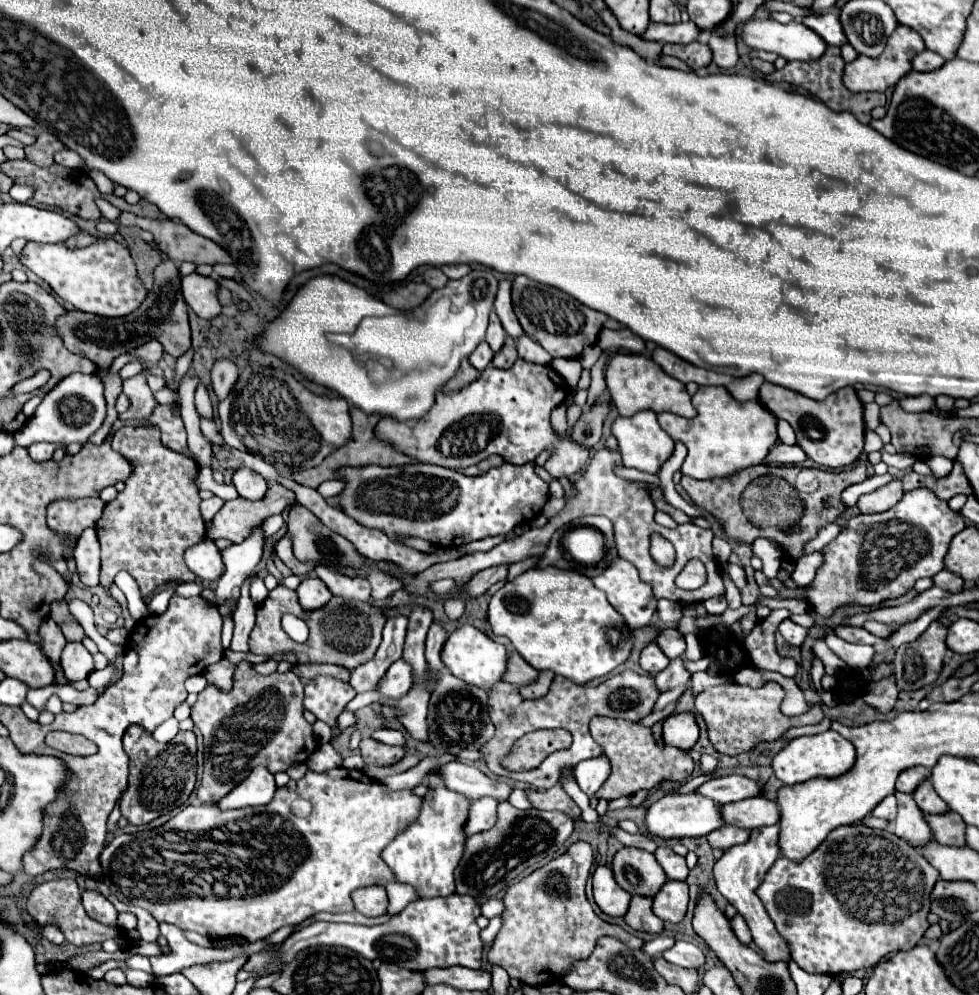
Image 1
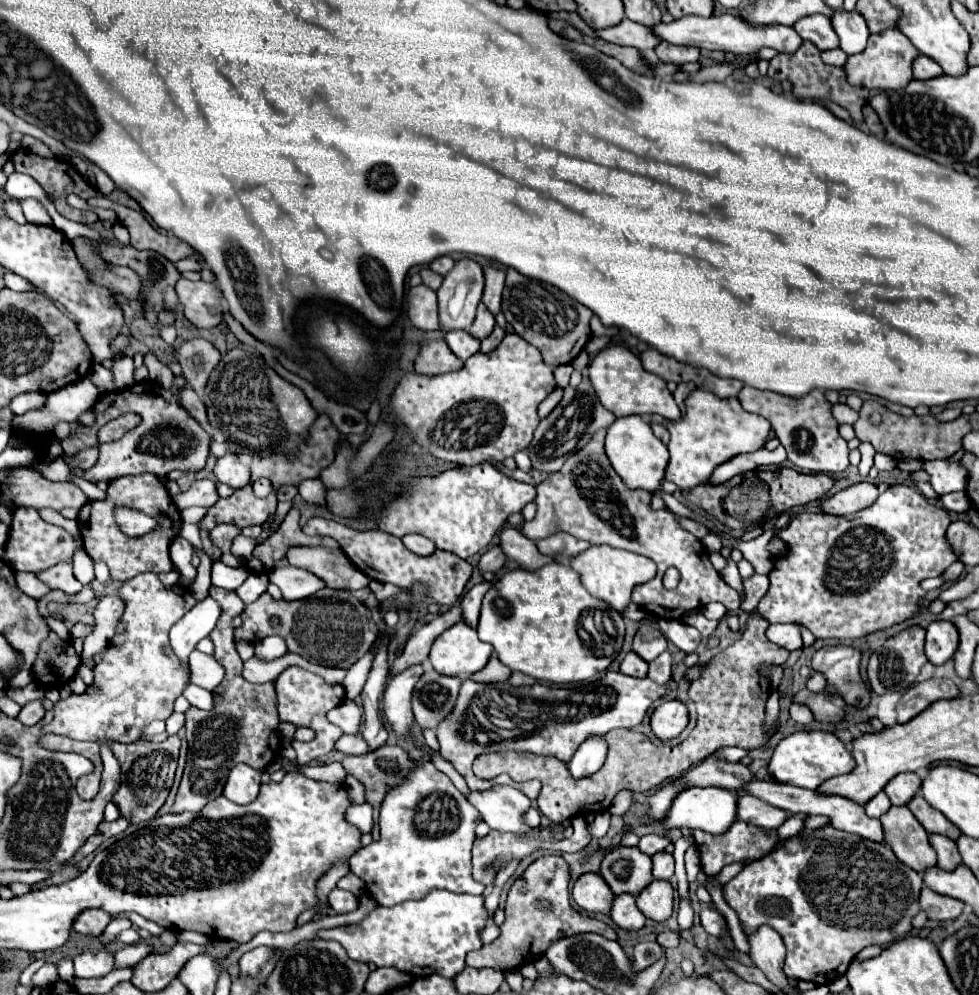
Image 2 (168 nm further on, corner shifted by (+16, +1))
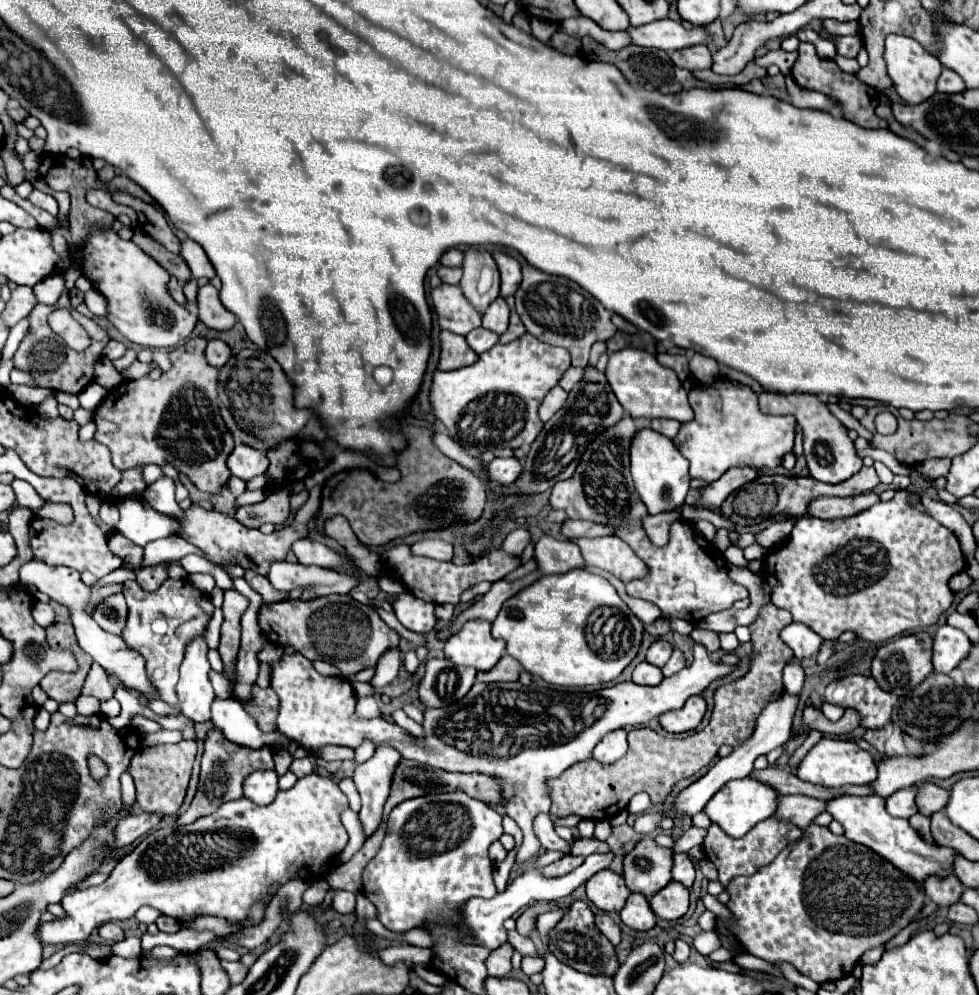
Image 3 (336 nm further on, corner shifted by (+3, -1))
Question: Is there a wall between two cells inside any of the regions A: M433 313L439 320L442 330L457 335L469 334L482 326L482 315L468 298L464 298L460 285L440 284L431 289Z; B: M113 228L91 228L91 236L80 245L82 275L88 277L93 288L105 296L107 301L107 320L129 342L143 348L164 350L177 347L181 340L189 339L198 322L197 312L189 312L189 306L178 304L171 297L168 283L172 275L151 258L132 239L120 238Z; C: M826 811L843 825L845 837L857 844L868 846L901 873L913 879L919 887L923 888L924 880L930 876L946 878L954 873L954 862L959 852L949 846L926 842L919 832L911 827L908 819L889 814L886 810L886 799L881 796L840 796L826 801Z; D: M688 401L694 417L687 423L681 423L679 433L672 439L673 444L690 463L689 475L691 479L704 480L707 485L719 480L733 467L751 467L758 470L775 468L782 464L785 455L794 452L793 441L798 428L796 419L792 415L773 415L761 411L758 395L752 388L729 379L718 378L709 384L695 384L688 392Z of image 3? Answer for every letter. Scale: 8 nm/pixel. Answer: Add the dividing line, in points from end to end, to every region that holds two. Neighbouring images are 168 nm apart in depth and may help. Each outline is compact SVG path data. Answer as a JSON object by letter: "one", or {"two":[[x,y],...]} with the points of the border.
{"A":"one","B":"one","C":"one","D":"one"}

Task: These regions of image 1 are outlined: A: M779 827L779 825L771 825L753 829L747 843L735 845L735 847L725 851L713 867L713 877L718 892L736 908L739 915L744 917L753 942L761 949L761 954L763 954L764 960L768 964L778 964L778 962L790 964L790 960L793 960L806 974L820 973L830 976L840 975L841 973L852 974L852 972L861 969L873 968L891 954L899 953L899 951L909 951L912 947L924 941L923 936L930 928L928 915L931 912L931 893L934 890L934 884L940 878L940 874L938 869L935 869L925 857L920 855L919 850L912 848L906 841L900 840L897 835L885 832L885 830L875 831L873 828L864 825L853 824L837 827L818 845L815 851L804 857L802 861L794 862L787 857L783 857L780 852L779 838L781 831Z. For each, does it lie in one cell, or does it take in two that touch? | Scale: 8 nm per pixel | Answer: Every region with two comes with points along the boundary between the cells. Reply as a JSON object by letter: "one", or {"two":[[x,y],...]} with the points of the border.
{"A":{"two":[[781,854],[763,874],[755,894],[780,936],[787,943],[791,959]]}}

